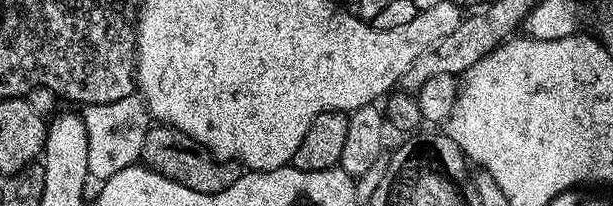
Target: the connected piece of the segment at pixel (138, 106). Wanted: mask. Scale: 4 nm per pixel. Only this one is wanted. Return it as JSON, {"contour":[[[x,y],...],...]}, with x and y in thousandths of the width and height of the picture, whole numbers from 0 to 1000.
{"contour":[[[220,451],[179,505],[153,505],[135,519],[134,568],[140,612],[140,796],[152,869],[175,874],[192,835],[228,786],[232,699],[238,699],[238,641],[245,607],[241,519]]]}

